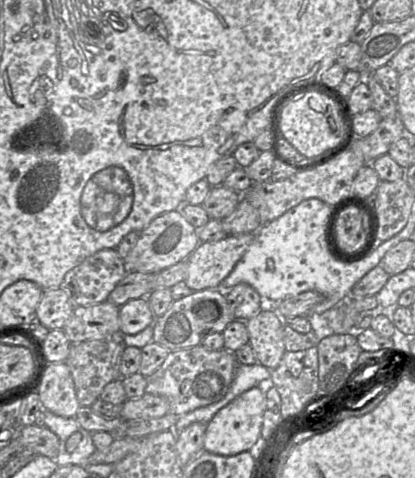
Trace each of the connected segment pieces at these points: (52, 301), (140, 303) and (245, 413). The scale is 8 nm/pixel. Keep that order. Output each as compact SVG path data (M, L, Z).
M62 287L43 290L35 317L49 330L63 329L75 306Z
M146 297L127 301L119 308L120 332L123 335L134 335L152 325L155 316Z
M253 387L241 394L207 423L204 450L221 456L234 456L249 451L259 438L265 408L266 395L259 387Z

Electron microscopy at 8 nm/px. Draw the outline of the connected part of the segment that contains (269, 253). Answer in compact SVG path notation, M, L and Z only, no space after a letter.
M309 198L292 207L278 218L263 224L254 233L254 239L234 269L225 278L222 288L228 290L239 283L252 286L262 298L269 303L278 303L283 299L305 291L316 291L324 296L324 300L315 305L311 313L322 314L336 303L350 295L353 286L371 269L380 264L384 255L395 246L394 240L383 245L377 244L369 254L359 259L347 260L340 257L333 249L328 233L328 224L332 205L318 198Z

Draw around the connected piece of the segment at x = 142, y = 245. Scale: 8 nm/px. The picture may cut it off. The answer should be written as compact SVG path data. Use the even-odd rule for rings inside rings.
M174 210L157 216L139 233L137 242L124 259L126 272L157 274L187 259L200 243L198 230L185 219L181 210Z

